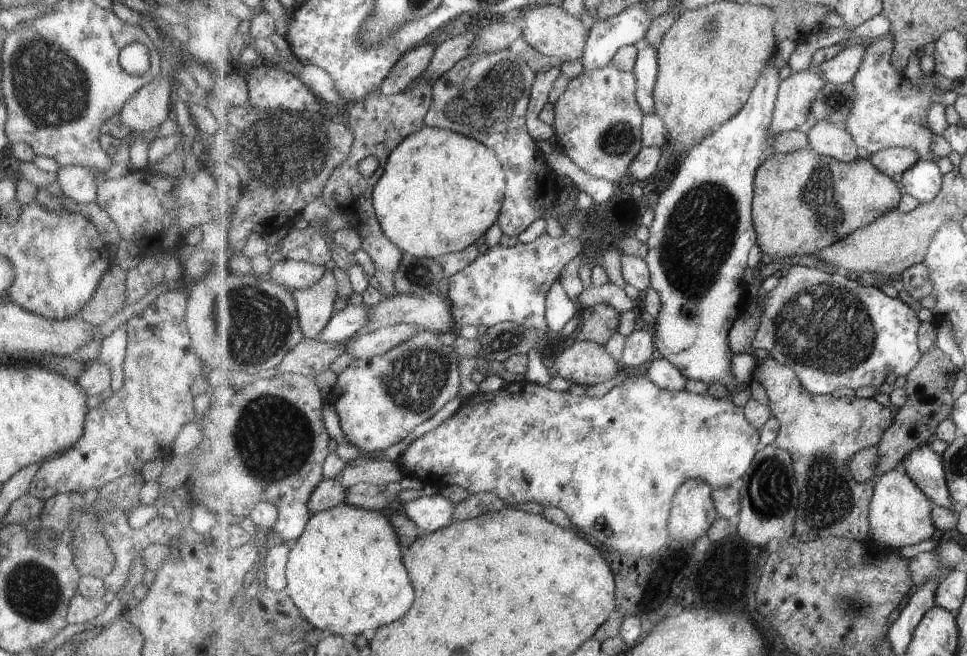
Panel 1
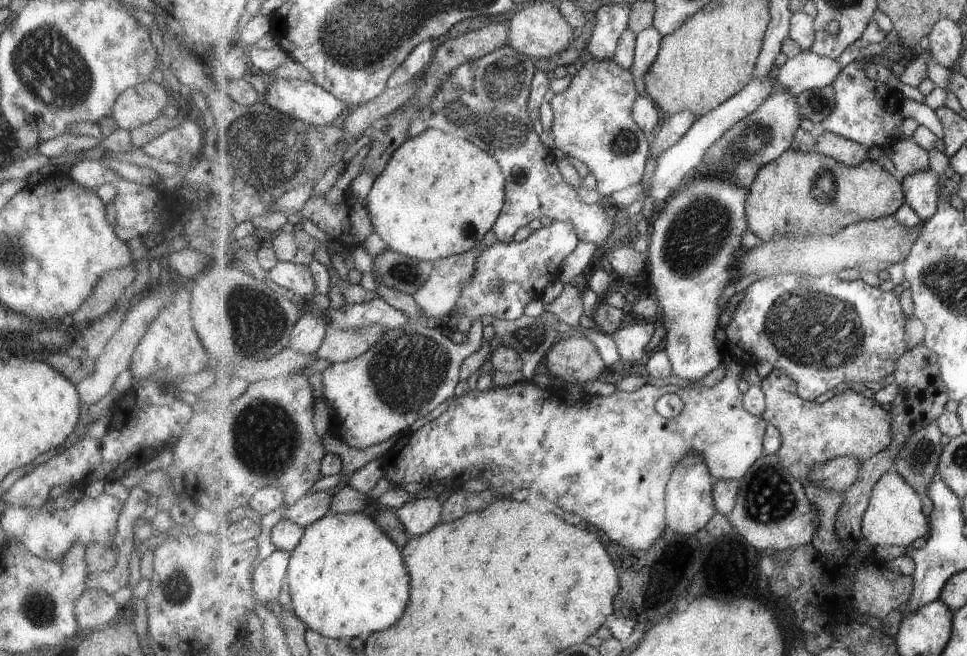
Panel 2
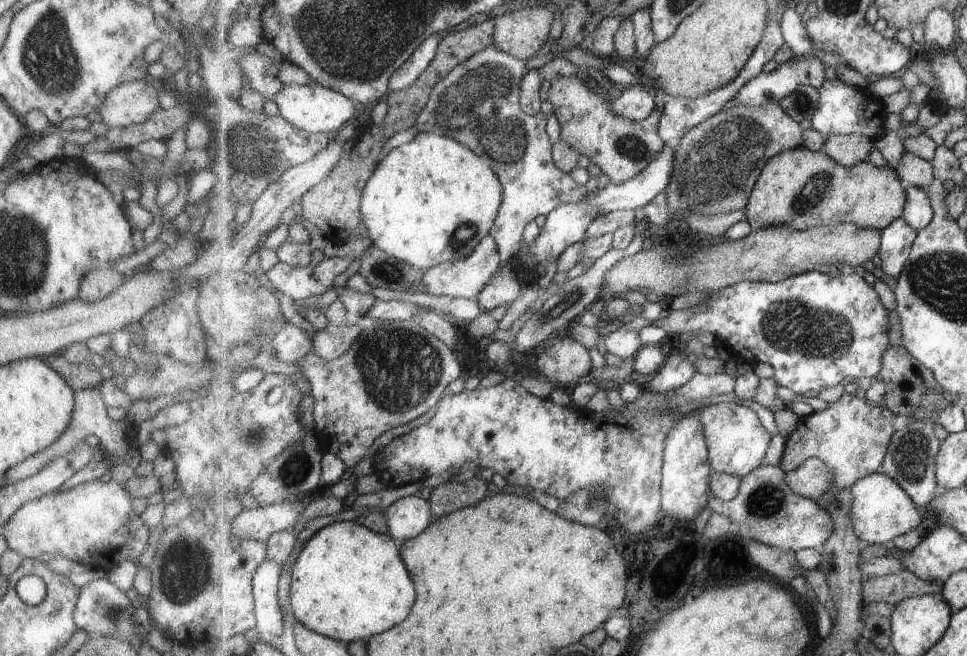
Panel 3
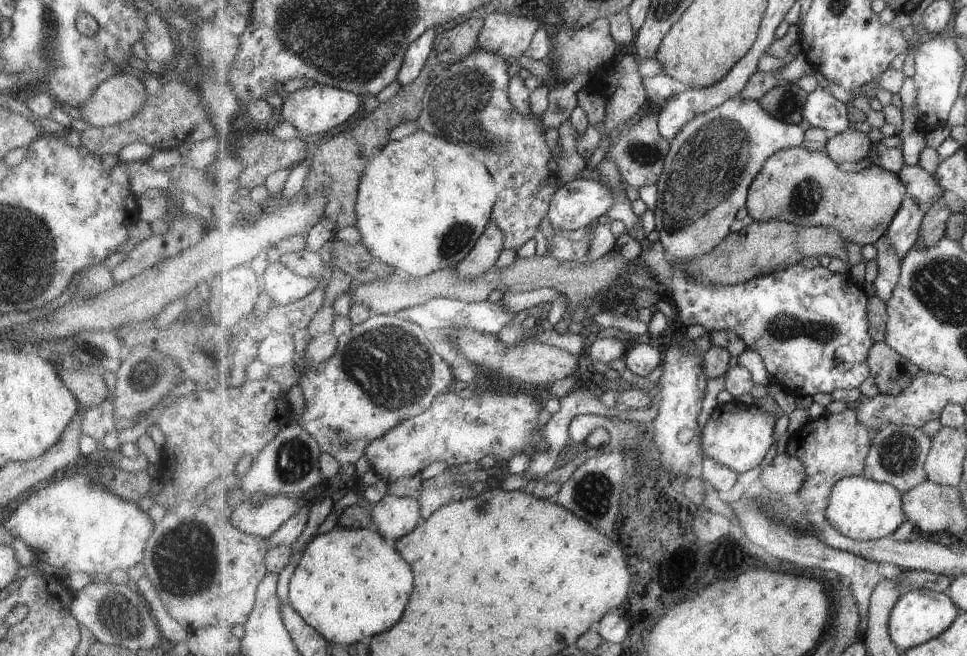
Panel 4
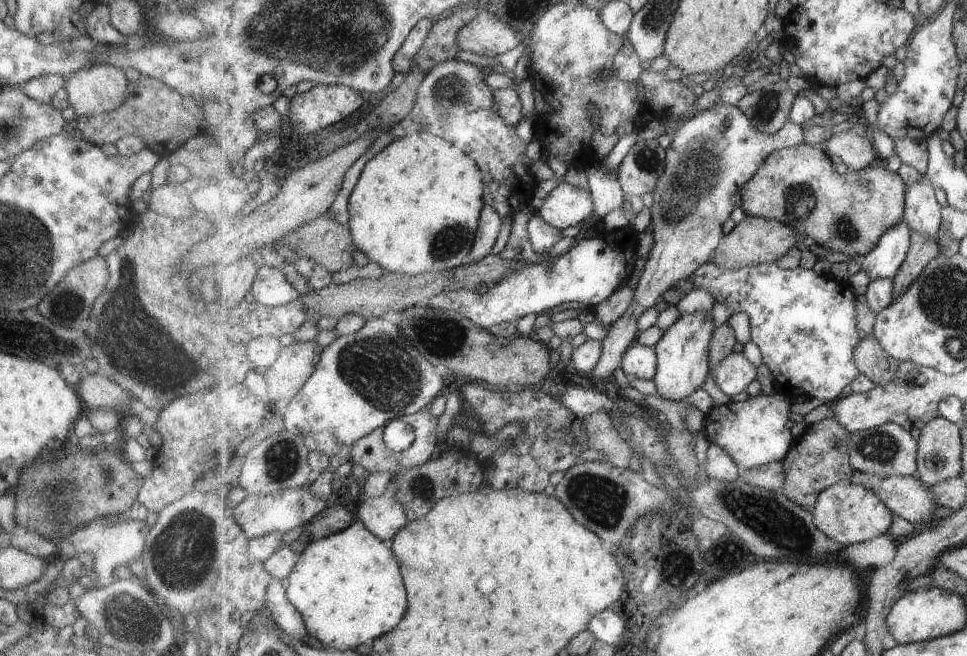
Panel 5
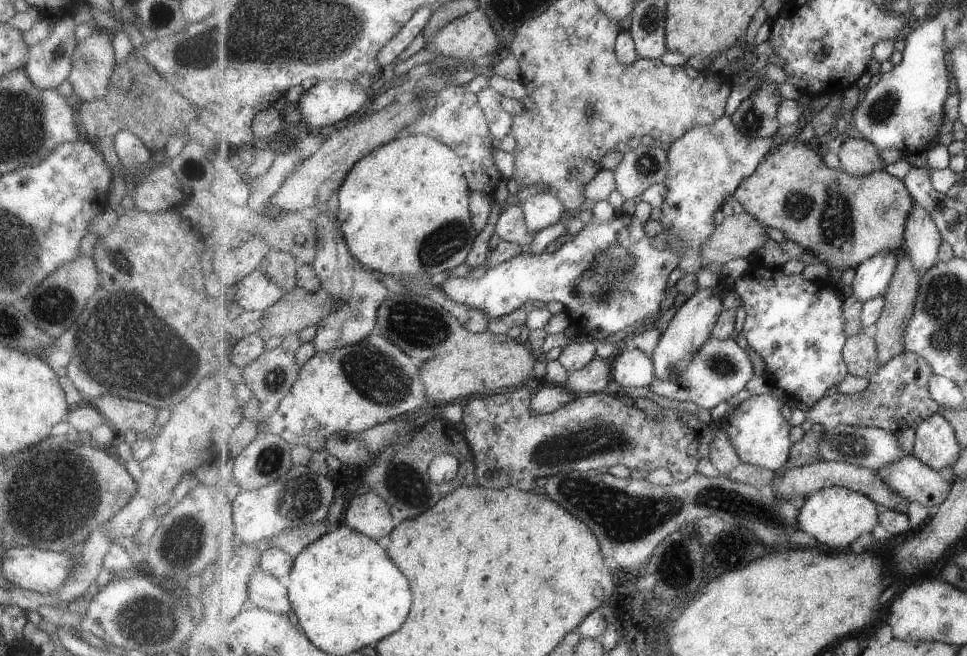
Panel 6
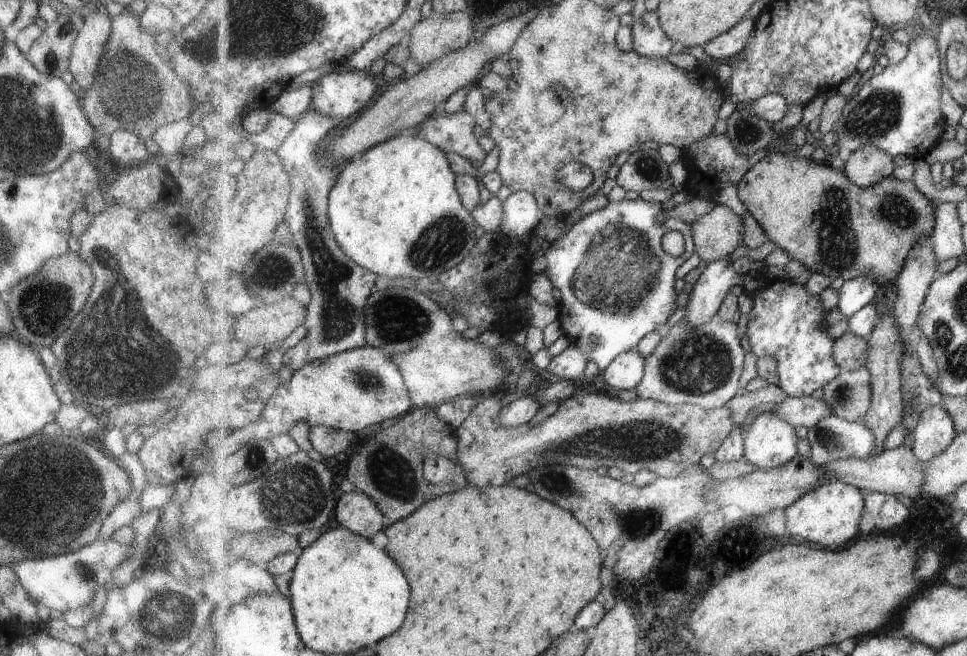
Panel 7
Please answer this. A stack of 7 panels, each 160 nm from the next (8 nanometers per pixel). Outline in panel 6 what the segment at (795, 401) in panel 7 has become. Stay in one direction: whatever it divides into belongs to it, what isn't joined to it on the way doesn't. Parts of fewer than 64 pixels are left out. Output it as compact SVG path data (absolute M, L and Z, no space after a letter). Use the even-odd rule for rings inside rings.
M903 352L899 356L890 360L879 368L879 372L875 373L870 380L870 385L865 392L861 394L847 394L835 393L831 396L821 398L817 404L813 404L806 415L806 423L821 424L827 429L834 429L838 426L852 426L852 427L879 427L893 432L899 432L906 428L916 429L922 422L925 422L929 416L940 412L941 405L931 396L929 380L934 374L932 366L925 360L923 356L917 353Z

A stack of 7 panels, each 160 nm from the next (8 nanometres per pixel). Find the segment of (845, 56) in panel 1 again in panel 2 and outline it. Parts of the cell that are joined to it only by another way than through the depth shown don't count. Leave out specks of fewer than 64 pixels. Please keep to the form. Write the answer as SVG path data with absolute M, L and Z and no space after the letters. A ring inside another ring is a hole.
M803 51L799 56L788 58L779 68L776 84L793 94L833 85L845 67L838 59L822 57L813 51Z

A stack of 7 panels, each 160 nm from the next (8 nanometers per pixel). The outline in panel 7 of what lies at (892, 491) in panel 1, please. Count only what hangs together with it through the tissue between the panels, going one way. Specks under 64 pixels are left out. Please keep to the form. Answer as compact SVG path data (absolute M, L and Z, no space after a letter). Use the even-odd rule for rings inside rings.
M831 480L804 494L796 504L786 509L788 530L795 540L821 544L822 548L828 550L843 550L861 534L861 516L866 511L865 502L866 496L861 494L859 487Z

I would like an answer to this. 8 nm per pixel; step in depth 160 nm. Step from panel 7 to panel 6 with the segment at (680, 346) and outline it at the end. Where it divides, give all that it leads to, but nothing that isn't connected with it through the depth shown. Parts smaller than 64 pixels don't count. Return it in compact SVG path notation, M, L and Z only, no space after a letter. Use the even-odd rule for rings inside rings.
M711 336L687 366L673 370L671 380L656 378L651 384L650 391L668 400L690 402L710 411L721 402L727 402L735 394L739 394L754 376L755 370L749 354L734 338L723 340Z

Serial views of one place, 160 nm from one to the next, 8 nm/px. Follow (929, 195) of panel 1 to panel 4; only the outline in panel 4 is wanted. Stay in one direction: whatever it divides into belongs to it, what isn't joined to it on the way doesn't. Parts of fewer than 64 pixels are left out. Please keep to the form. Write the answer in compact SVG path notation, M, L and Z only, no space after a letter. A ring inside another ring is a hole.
M907 195L887 232L895 250L902 258L914 248L919 240L925 217L926 212L919 208L919 203Z

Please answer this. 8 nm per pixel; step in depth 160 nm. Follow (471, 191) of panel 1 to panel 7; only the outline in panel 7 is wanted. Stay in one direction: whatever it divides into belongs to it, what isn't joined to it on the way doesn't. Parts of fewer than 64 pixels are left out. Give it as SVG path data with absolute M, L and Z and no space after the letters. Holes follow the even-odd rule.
M397 135L349 161L339 171L338 181L330 192L330 207L328 208L332 229L343 252L351 260L354 260L359 266L365 267L368 271L374 272L379 276L385 275L392 279L411 277L417 280L418 278L427 278L431 274L439 276L441 273L445 273L446 270L461 264L476 249L478 238L477 234L475 234L477 222L472 212L463 204L456 182L457 177L455 172L451 170L451 162L449 162L446 152L443 152L441 148L435 146L434 143L430 143L427 139L413 135Z

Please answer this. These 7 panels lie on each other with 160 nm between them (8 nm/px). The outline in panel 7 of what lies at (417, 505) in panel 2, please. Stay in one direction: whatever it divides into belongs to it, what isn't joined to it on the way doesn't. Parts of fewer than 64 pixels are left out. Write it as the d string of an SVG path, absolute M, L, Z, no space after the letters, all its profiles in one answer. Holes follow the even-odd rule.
M355 490L338 496L334 512L339 525L368 539L387 528L383 511L368 494Z

